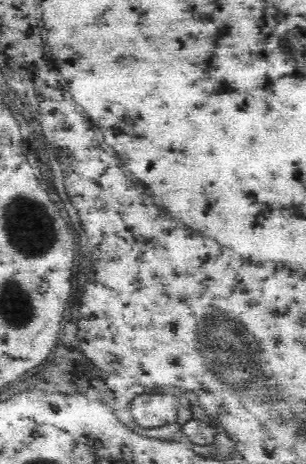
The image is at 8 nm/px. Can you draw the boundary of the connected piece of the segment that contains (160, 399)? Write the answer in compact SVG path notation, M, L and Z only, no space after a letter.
M144 394L132 400L132 416L144 428L172 425L177 421L181 400L170 394Z

